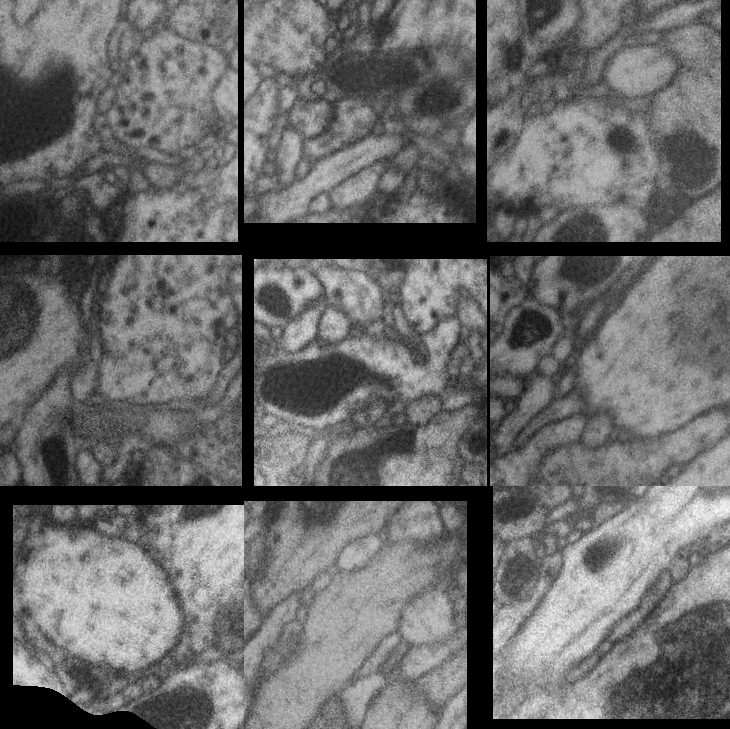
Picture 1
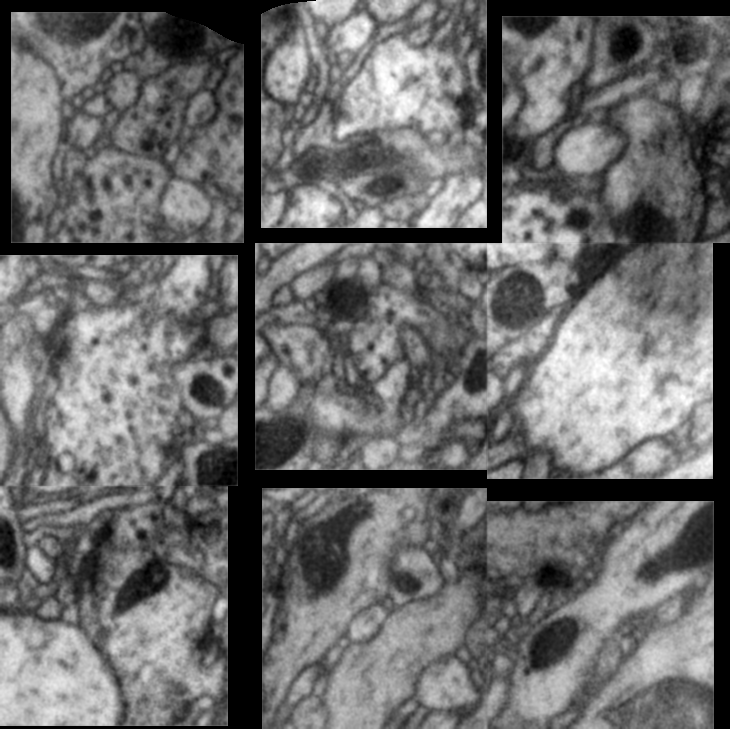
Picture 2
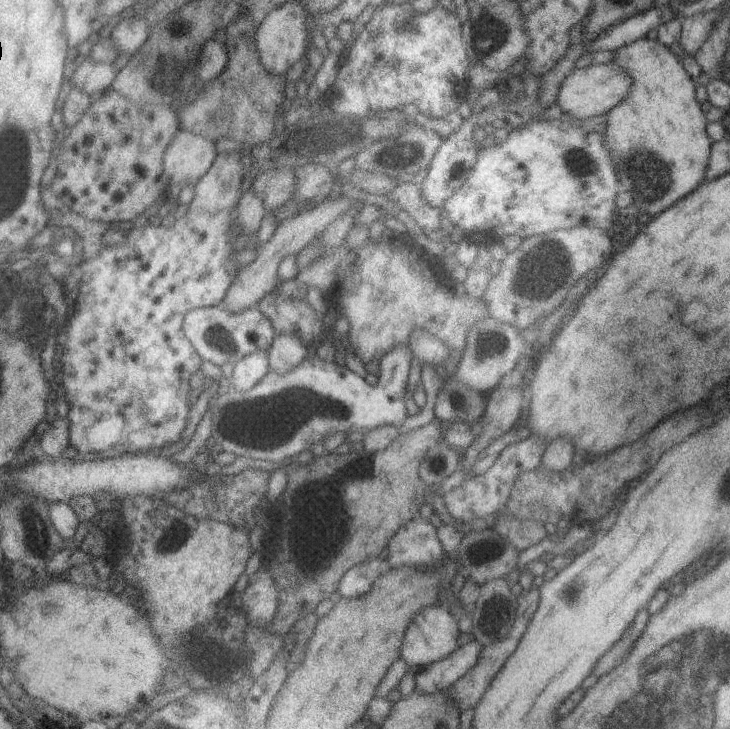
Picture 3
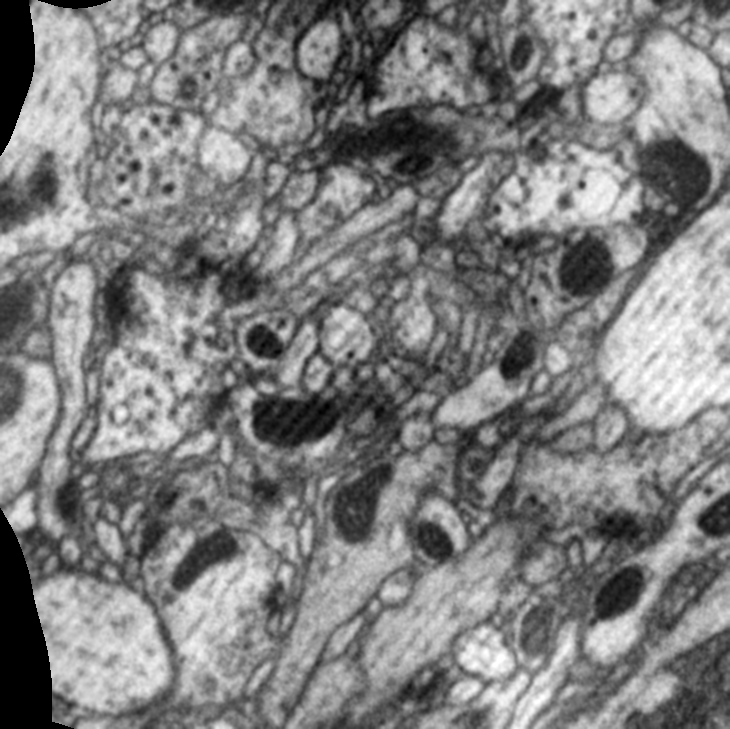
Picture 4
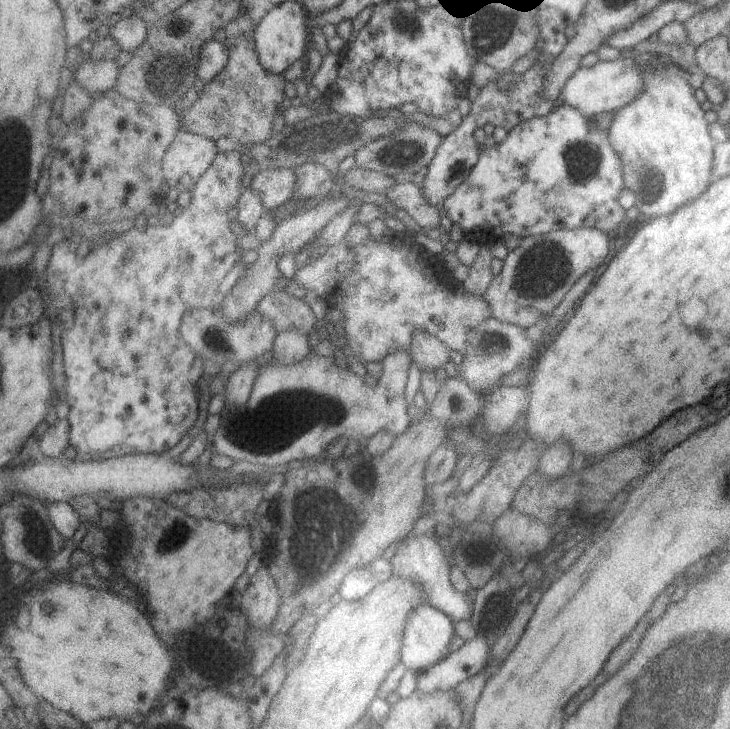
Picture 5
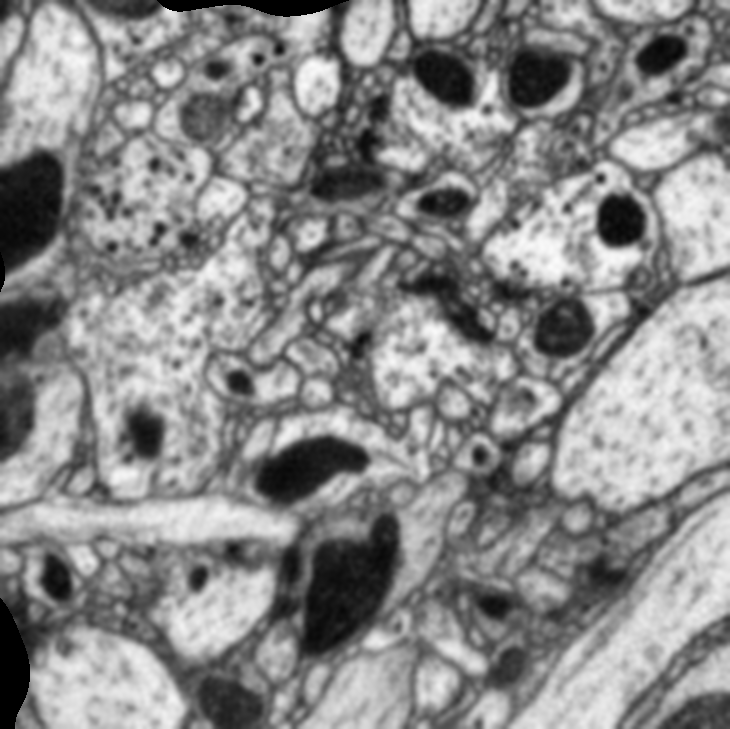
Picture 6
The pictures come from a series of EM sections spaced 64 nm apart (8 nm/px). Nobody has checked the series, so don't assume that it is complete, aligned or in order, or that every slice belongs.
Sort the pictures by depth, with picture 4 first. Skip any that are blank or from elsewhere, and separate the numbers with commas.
4, 2, 1, 3, 5, 6

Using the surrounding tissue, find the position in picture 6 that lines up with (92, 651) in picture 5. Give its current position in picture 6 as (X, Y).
(107, 691)

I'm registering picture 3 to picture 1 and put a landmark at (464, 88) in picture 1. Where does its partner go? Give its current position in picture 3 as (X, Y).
(418, 144)

